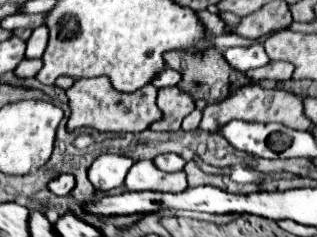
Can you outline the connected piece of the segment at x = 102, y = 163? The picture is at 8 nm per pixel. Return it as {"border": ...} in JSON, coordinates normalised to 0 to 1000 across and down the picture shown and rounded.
{"border":[[[328,650],[290,684],[290,700],[278,717],[278,751],[303,785],[303,802],[334,810],[334,802],[385,785],[416,692],[423,692],[423,675],[404,658]]]}

